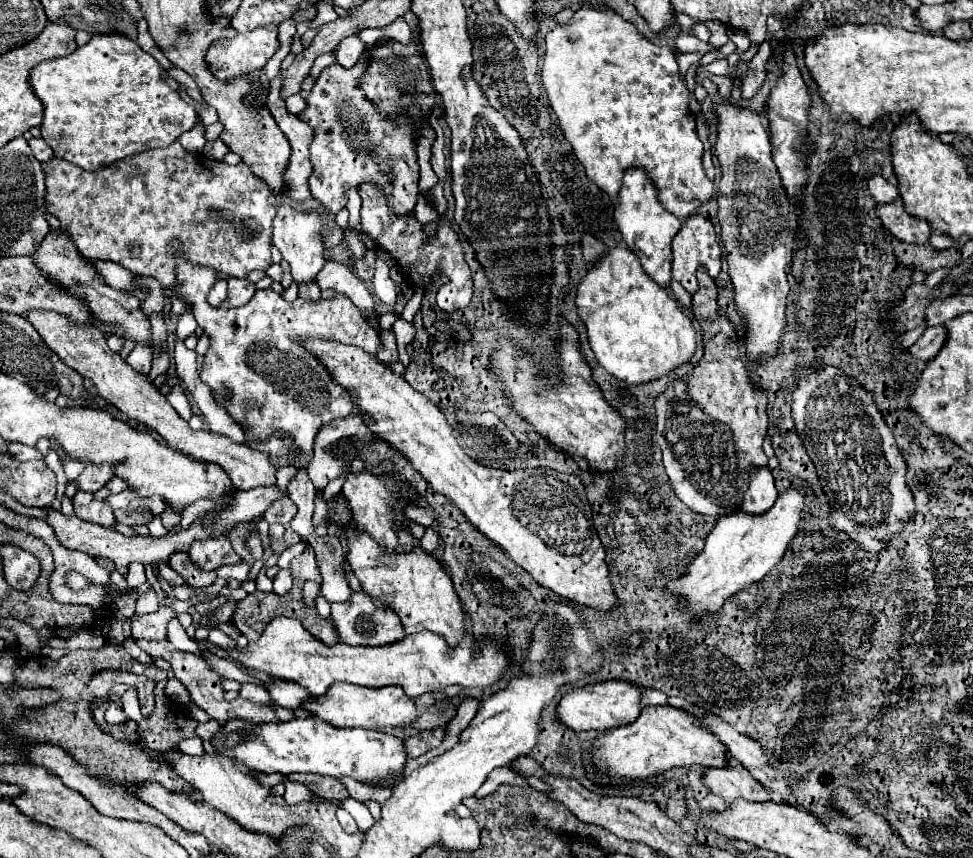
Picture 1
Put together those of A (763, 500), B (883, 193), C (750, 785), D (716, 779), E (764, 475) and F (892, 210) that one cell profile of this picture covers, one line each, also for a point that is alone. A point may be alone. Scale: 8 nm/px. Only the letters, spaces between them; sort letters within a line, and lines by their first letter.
A E
B
C D
F

